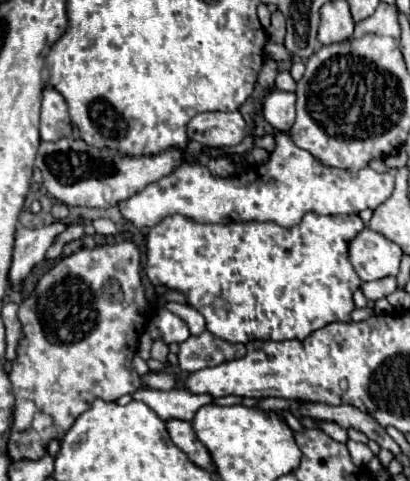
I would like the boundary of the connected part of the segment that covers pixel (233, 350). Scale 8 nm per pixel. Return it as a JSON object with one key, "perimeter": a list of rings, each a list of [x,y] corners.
{"perimeter":[[[203,332],[199,336],[191,336],[181,344],[179,350],[179,368],[185,372],[195,372],[207,366],[223,364],[225,360],[239,360],[247,354],[243,344],[233,344],[227,340],[219,340],[211,336],[211,332]]]}

